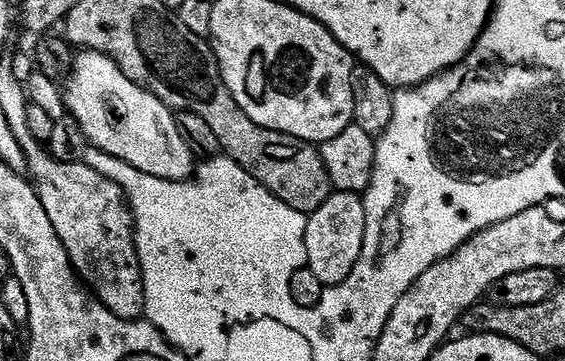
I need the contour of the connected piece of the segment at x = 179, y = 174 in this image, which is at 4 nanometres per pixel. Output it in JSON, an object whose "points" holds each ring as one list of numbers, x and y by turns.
{"points":[[80,51,75,56,72,70,63,80,62,92,67,114,76,119,82,133,95,150,106,153,110,157,118,157,118,161,126,161,126,165,150,177,175,183,182,183,193,178,194,156,178,134,176,116,172,108,158,101,158,97,154,97,134,81,130,81,108,55,97,51]]}

